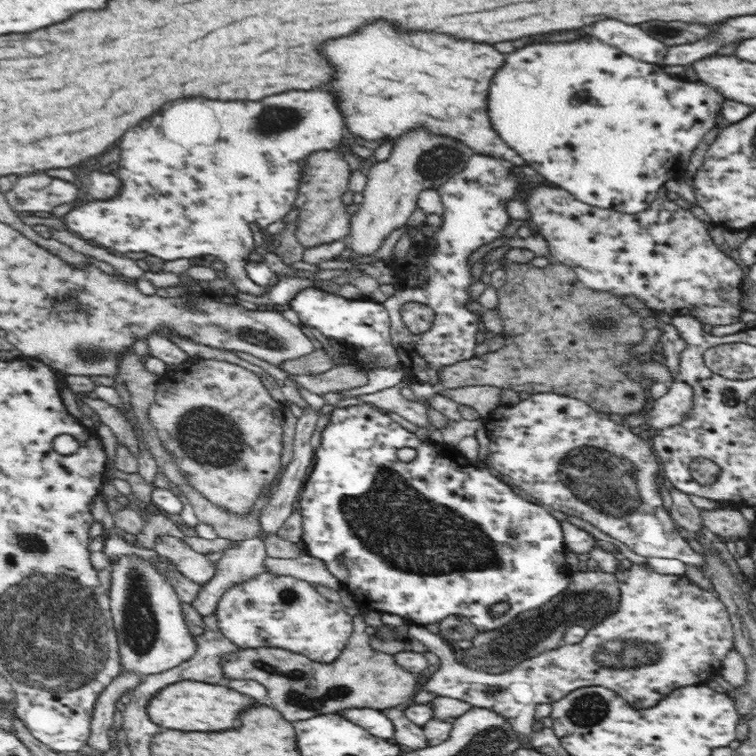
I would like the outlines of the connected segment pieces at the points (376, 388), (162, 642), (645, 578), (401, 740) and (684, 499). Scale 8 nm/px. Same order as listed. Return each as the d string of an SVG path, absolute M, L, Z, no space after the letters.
M400 363L387 368L369 368L367 369L368 384L340 392L342 396L340 401L346 398L358 398L366 394L374 394L374 392L380 392L380 390L386 390L386 388L393 388L396 385L400 385L405 375Z
M136 553L119 556L108 566L111 575L109 607L117 633L121 672L144 676L158 674L191 660L196 652L194 635L182 613L182 601L166 579L166 566L173 569L166 557L160 556L150 563Z
M632 564L629 569L624 571L617 572L615 574L616 579L618 579L618 587L620 587L620 600L618 606L618 612L612 613L610 616L604 617L600 622L596 623L590 630L587 631L584 640L578 644L562 644L560 647L555 648L554 650L542 652L538 656L531 656L529 660L524 660L520 662L518 666L514 666L508 671L492 674L486 671L477 671L472 668L468 668L460 664L455 658L454 650L452 650L451 645L445 640L440 634L435 634L426 629L425 625L414 625L412 623L407 623L405 625L407 631L416 639L418 639L422 644L426 645L426 648L430 652L438 655L440 658L440 668L430 676L427 680L427 683L424 685L424 690L433 692L437 696L449 696L458 700L466 701L468 704L471 704L473 707L478 708L487 708L488 710L493 710L496 714L503 716L511 724L511 728L519 740L521 740L520 749L533 748L534 744L532 742L532 724L534 723L535 718L535 708L538 705L542 704L551 704L560 700L563 696L566 696L569 692L572 692L574 689L585 687L586 685L598 685L606 687L614 692L617 692L622 698L626 699L632 707L636 709L650 708L654 706L658 700L662 700L662 696L669 695L674 689L698 685L700 683L705 683L710 680L711 676L718 676L722 669L722 662L726 656L726 653L729 650L734 649L733 644L733 626L731 623L730 615L728 614L725 604L720 600L719 595L716 592L709 592L705 589L702 589L699 585L696 585L686 577L686 575L663 575L659 572L656 572L654 569L651 569L648 565L638 565Z
M402 707L385 708L382 713L386 717L390 717L390 720L394 723L394 738L392 739L394 744L412 751L428 747L423 728L408 720L404 716Z
M673 487L670 490L673 504L668 510L678 526L694 534L705 534L705 528L696 506L690 501L689 494Z

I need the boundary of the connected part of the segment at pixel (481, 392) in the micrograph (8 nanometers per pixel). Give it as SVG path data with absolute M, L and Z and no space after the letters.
M464 386L463 388L442 389L443 396L448 396L459 405L471 407L480 416L485 417L500 406L502 389L498 386Z

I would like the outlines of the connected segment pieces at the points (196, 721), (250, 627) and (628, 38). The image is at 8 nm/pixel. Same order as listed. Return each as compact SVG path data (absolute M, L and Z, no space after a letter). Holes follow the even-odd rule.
M183 680L180 683L168 686L166 689L158 692L147 706L147 713L152 723L166 728L174 728L174 730L182 730L184 732L214 732L214 730L230 730L238 726L238 716L244 708L248 708L250 704L254 704L252 698L234 692L230 688L218 686L218 684L204 684L202 681ZM184 692L184 708L180 704L180 700L174 700L174 696L182 696Z
M268 571L262 572L262 574L258 574L258 576L256 576L256 578L252 578L252 580L246 580L246 582L242 582L242 584L238 584L238 586L232 586L232 588L228 588L228 590L222 594L222 598L218 600L214 615L218 617L218 629L222 631L222 635L226 636L228 640L232 641L232 643L234 643L240 649L266 647L282 648L304 655L307 658L310 658L310 660L322 663L331 663L337 658L338 655L341 654L343 648L349 641L353 627L352 617L350 614L347 614L344 611L344 606L341 606L340 602L334 603L326 599L324 596L322 596L322 594L318 593L316 589L314 589L313 584L288 575L272 575Z
M602 20L592 24L590 34L610 46L616 46L624 54L642 62L657 64L666 56L668 46L654 36L642 32L638 26L628 26L620 20Z

